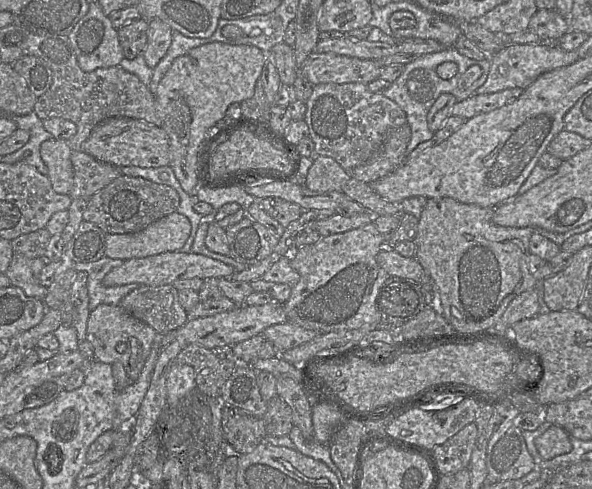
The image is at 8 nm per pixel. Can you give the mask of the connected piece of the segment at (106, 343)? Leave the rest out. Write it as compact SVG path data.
M98 305L90 312L87 322L87 337L94 348L95 359L107 364L121 362L133 382L138 380L144 368L156 335L154 328L134 317L120 305Z

